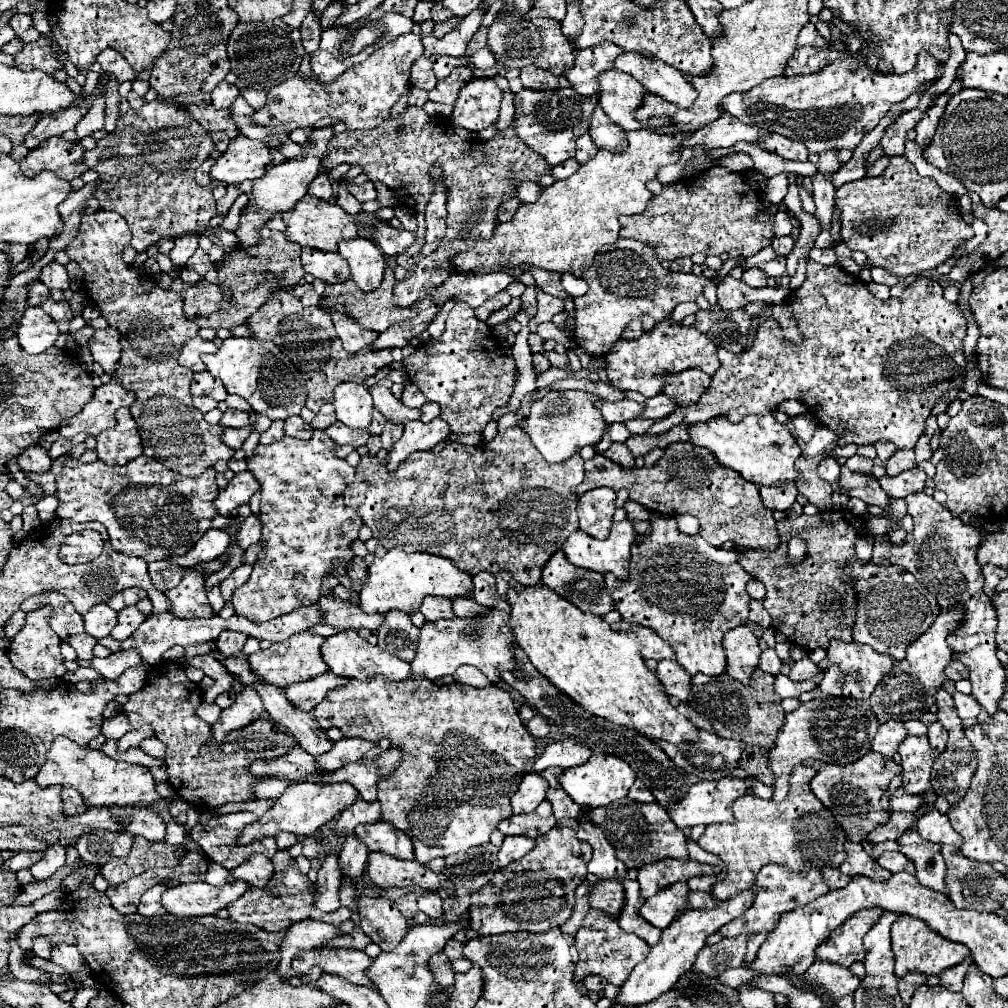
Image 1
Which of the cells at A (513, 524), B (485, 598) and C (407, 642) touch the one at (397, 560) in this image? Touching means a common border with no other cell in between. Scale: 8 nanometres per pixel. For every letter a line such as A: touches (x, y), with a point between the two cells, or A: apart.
A: touches (434, 555)
B: touches (472, 586)
C: touches (397, 609)

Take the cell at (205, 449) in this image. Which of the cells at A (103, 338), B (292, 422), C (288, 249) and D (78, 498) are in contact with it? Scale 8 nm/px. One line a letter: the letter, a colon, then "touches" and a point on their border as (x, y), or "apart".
A: touches (120, 346)
B: apart
C: touches (184, 312)
D: touches (173, 469)

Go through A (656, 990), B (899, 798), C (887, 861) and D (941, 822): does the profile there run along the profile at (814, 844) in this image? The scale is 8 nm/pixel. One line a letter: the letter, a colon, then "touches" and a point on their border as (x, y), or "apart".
A: touches (735, 895)
B: apart
C: apart
D: apart

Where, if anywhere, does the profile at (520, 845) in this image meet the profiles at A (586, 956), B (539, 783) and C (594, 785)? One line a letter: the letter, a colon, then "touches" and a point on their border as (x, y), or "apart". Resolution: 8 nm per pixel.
A: apart
B: apart
C: apart

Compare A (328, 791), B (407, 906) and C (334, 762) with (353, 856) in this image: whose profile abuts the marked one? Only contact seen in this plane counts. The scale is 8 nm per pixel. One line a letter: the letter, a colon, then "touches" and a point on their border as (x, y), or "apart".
A: apart
B: apart
C: apart

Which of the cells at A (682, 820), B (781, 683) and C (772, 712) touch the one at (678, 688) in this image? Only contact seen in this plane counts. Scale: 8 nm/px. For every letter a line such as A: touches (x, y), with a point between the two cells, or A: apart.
A: apart
B: apart
C: touches (689, 690)

